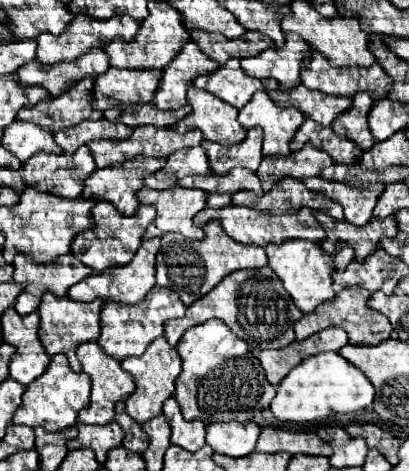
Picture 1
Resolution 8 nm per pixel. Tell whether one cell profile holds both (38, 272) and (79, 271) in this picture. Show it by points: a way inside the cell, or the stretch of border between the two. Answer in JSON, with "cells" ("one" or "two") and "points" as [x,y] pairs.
{"cells":"one","points":[[75,279]]}

